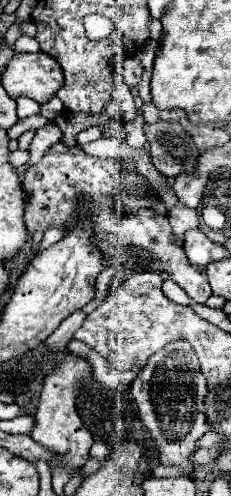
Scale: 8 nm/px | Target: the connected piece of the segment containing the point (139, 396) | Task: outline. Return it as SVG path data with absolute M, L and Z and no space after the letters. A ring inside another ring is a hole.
M184 340L172 342L150 356L130 386L130 392L138 404L140 420L148 428L152 442L158 448L160 462L164 466L180 466L190 478L194 478L194 474L192 466L188 464L188 456L196 450L196 442L210 430L204 420L206 390L208 388L200 372L198 358L192 346Z

